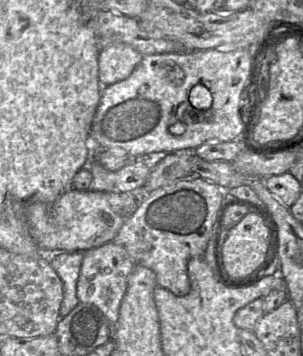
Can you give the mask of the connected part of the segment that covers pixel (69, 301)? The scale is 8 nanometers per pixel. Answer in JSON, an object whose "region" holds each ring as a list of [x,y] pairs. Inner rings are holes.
{"region":[[[39,249],[39,255],[49,261],[63,282],[64,296],[59,316],[64,318],[79,303],[77,283],[84,252],[64,252],[61,250]]]}

